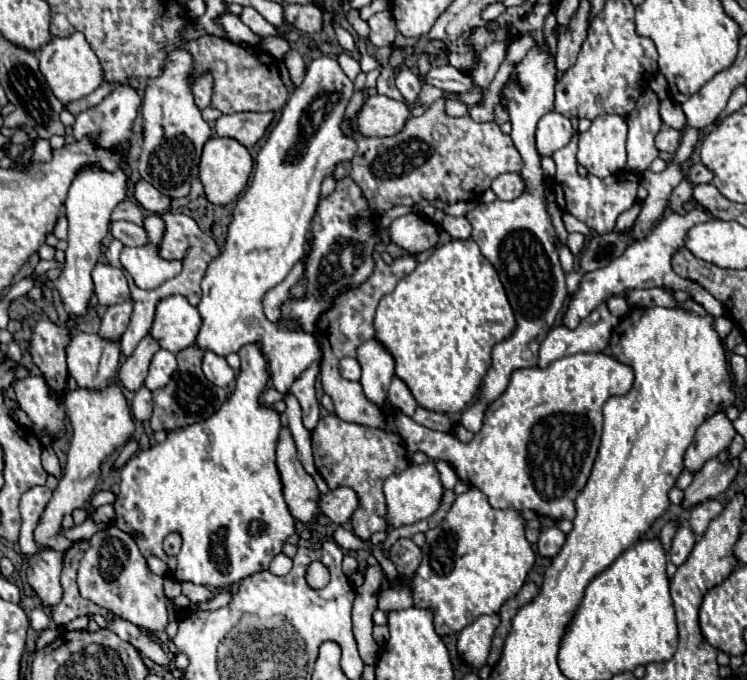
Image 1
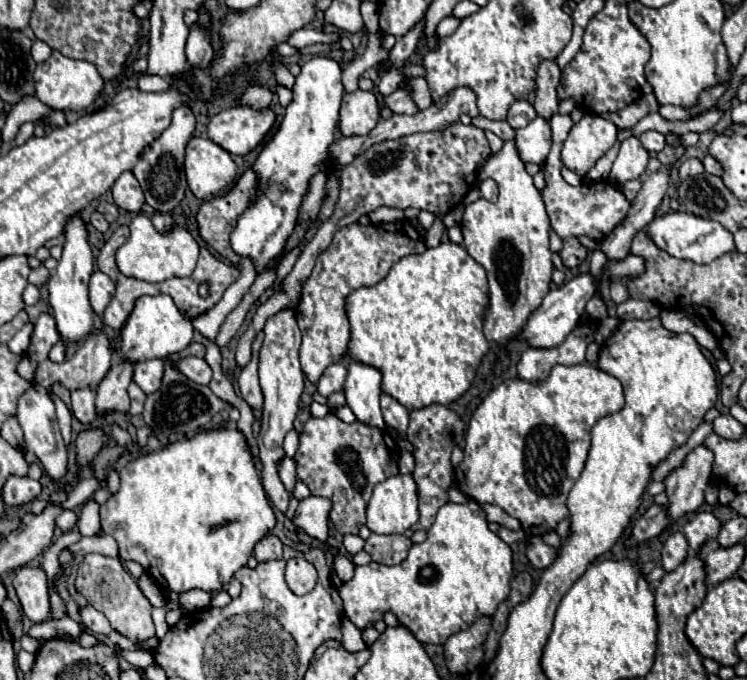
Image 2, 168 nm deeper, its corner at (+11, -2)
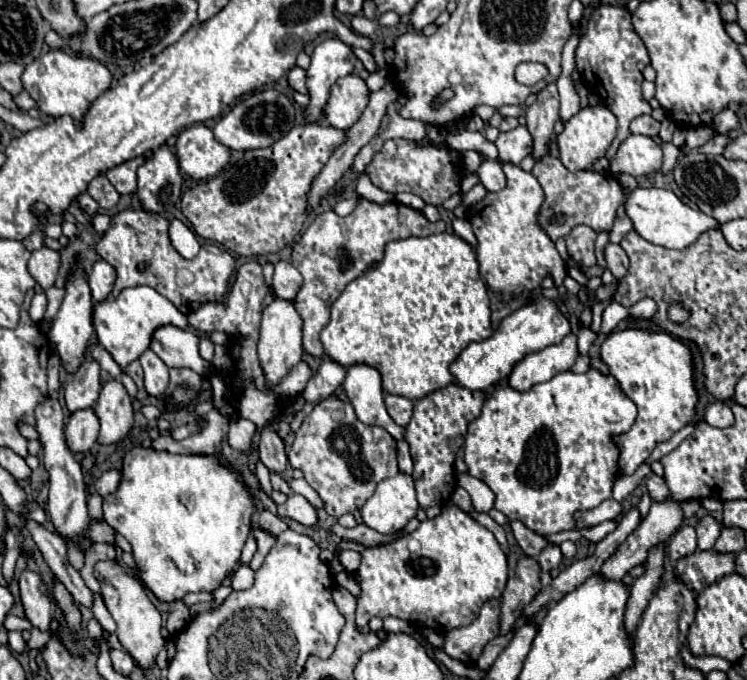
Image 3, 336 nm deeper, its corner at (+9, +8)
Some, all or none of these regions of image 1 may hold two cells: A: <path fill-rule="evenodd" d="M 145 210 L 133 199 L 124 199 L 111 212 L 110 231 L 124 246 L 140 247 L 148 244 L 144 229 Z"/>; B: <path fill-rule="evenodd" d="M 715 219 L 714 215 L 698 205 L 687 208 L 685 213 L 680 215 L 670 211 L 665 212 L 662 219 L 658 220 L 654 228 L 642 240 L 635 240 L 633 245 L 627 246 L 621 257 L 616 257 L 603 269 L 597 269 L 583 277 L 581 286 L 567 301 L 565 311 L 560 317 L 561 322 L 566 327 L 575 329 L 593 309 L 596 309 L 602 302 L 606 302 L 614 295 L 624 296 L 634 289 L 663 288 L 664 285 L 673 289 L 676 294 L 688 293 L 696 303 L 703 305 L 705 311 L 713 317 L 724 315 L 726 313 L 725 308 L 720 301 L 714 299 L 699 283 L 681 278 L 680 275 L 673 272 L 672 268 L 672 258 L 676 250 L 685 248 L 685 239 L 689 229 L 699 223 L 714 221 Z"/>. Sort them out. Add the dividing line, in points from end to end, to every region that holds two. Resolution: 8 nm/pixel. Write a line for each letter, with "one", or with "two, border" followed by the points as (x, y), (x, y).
A: two, border (110, 222), (114, 220), (129, 220), (143, 227)
B: one

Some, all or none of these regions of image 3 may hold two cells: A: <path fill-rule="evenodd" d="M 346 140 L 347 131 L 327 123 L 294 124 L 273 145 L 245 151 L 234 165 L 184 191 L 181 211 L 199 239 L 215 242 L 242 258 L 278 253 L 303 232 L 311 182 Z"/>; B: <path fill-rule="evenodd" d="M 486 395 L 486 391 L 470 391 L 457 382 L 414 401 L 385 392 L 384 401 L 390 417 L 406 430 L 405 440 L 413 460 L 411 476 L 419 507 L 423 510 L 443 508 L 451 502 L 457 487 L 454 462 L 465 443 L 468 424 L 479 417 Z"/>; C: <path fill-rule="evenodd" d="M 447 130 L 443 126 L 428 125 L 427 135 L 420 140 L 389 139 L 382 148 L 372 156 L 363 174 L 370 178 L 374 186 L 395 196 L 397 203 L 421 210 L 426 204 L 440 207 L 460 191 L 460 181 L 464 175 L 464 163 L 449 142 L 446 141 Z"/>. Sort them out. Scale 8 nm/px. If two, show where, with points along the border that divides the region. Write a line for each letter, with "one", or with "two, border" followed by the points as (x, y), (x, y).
A: one
B: two, border (413, 401), (412, 413), (405, 427)
C: two, border (395, 196), (400, 191), (412, 192), (427, 203)

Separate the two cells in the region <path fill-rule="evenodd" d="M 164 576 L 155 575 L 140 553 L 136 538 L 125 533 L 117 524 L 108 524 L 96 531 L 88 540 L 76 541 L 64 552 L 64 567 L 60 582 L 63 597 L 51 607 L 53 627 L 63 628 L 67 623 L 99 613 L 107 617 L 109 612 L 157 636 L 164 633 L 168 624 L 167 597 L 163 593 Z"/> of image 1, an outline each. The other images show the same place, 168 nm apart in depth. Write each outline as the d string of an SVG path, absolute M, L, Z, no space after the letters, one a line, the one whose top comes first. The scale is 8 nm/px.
M108 524L96 531L90 539L89 549L80 561L77 583L80 594L124 621L129 621L157 636L164 633L168 624L167 597L163 593L164 576L155 575L140 553L136 538L125 533L117 524Z
M82 540L74 542L70 549L64 552L64 567L60 577L63 597L57 605L51 607L53 627L63 628L73 619L92 613L99 613L103 617L109 615L109 611L103 606L98 606L88 599L84 599L80 594L77 575L80 561L87 549L89 549L88 540Z

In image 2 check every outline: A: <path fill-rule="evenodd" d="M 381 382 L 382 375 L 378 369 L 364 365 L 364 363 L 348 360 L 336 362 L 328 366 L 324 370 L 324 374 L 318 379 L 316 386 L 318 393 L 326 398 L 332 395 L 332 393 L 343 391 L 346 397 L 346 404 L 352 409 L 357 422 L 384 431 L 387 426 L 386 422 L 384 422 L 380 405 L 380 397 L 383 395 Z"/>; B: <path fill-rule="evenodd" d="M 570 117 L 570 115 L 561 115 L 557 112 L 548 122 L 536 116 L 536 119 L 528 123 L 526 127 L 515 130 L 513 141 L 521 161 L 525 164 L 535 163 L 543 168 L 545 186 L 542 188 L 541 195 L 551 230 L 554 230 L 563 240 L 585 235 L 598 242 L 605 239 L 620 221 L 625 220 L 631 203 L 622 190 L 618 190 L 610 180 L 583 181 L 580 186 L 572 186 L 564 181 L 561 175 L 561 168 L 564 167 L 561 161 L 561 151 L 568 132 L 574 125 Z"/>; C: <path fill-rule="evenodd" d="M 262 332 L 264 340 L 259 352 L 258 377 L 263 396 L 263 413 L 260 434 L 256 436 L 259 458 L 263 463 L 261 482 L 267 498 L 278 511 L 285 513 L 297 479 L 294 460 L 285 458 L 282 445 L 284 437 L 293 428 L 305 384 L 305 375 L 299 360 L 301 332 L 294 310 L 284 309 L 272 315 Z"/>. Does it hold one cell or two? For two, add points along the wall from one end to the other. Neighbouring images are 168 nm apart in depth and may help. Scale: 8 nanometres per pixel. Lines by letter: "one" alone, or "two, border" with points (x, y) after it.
A: two, border (346, 361), (345, 376), (343, 390)
B: two, border (549, 122), (551, 145), (542, 166)
C: two, border (285, 458), (279, 463), (277, 475), (283, 487), (290, 494)

